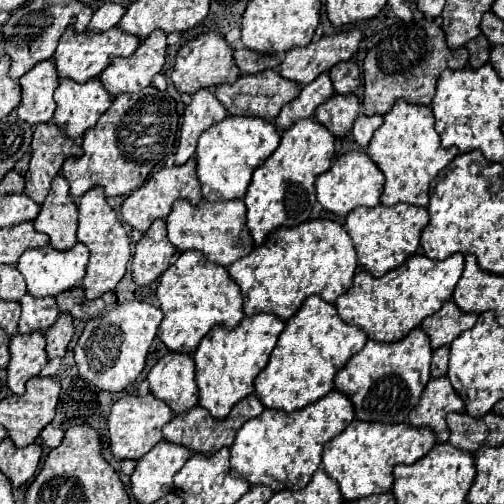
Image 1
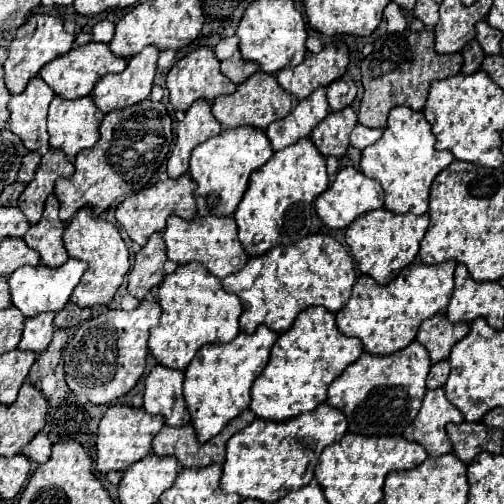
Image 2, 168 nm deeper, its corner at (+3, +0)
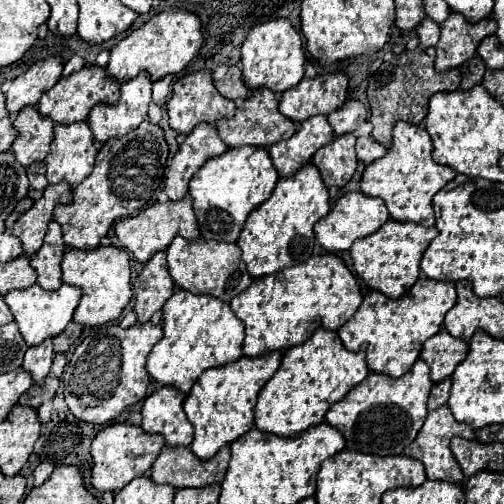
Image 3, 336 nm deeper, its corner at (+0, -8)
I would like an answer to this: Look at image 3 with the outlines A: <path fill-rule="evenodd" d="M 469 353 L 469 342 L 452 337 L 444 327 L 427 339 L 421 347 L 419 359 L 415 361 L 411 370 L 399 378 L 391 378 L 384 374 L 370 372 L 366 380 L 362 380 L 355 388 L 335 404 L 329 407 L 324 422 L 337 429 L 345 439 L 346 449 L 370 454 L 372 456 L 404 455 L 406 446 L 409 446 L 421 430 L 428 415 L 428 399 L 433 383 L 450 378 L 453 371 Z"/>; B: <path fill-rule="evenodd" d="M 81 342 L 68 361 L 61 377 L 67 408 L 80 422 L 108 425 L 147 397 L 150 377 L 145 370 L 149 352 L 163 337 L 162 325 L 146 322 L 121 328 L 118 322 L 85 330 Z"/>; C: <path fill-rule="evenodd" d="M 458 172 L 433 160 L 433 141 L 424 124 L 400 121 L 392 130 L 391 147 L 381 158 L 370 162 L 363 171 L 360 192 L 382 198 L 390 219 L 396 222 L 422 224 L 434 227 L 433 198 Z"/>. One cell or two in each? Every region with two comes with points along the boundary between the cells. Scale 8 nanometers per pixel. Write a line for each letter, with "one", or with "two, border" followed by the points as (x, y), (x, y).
A: two, border (419, 359), (428, 367), (429, 377), (434, 382)
B: one
C: one

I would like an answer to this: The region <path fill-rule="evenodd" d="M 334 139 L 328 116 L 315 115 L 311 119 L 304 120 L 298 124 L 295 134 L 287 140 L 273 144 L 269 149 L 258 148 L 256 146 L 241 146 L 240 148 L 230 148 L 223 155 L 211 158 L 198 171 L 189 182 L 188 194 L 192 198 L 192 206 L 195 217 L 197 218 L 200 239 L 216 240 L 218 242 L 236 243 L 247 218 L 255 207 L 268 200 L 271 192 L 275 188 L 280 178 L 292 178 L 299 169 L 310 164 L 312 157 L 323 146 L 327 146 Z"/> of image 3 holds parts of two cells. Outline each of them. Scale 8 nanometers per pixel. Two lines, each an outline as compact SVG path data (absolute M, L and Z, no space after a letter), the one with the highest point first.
M315 115L298 124L295 134L268 149L280 178L292 178L299 169L310 164L312 157L334 139L328 116Z
M256 146L230 148L223 155L208 160L193 175L188 188L200 239L236 243L249 214L269 199L278 180L280 176L273 166L268 149Z

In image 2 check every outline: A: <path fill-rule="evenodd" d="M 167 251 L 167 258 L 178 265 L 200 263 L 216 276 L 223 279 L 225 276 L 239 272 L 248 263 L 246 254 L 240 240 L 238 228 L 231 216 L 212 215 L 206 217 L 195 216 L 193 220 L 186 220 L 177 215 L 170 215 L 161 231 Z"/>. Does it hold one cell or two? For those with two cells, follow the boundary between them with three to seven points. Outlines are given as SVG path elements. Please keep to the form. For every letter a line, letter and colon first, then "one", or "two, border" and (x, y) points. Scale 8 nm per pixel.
A: one

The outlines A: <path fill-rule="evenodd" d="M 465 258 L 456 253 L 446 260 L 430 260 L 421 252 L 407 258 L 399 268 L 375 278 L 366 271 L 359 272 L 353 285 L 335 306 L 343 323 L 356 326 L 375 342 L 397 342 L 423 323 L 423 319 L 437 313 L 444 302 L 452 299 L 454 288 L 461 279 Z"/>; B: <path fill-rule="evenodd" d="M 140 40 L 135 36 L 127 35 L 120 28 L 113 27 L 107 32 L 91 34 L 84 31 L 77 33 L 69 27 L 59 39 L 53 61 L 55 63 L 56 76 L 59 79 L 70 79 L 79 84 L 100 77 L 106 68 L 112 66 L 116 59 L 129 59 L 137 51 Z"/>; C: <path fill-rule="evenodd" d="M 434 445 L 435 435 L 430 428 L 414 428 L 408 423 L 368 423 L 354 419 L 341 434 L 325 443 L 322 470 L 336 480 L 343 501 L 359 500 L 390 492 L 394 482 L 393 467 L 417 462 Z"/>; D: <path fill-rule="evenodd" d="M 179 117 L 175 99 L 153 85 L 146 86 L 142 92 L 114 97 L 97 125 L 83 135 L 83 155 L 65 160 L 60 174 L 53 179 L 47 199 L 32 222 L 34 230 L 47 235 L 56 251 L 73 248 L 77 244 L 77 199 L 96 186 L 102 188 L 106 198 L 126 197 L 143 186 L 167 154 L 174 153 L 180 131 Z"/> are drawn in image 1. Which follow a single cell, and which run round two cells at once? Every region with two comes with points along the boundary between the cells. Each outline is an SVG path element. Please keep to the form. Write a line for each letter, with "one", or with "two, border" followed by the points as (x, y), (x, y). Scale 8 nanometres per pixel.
A: one
B: one
C: one
D: two, border (61, 172), (69, 185), (68, 194), (76, 200)

